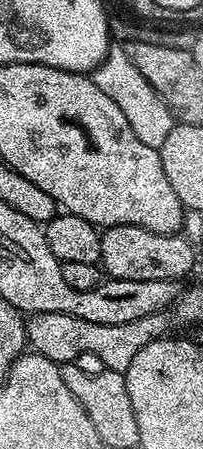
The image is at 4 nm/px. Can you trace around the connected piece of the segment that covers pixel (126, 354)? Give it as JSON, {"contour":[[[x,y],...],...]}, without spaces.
{"contour":[[[41,313],[26,320],[27,341],[34,354],[43,355],[60,365],[82,360],[82,355],[96,355],[106,370],[126,373],[133,357],[137,357],[145,345],[168,334],[167,318],[166,314],[150,315],[129,325],[93,325],[93,321],[69,317],[69,313]]]}

